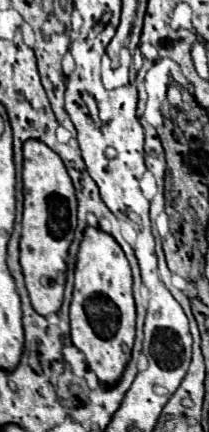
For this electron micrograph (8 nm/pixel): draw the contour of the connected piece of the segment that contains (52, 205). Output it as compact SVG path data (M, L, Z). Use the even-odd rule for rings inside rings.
M29 139L23 143L23 233L21 267L31 305L37 313L57 313L65 287L65 257L77 227L77 199L71 177L61 157L45 143Z

